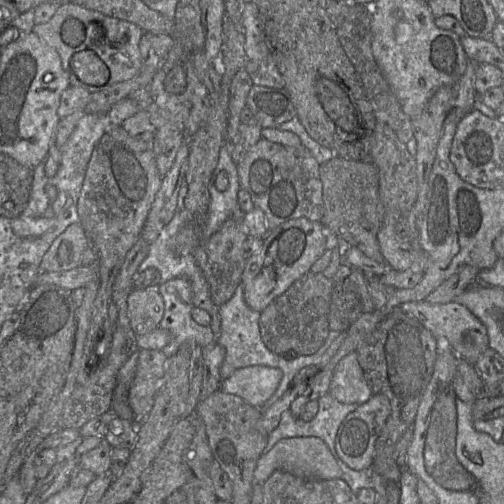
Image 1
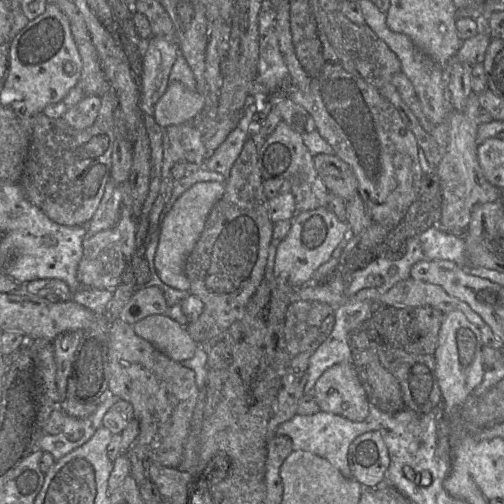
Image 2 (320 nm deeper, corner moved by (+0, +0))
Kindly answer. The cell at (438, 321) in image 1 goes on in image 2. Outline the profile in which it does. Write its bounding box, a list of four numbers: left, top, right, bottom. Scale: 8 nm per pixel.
[376,277,486,327]

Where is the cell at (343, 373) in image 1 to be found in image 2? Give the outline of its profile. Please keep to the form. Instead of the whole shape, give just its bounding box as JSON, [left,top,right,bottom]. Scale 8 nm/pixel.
[313,363,370,421]

